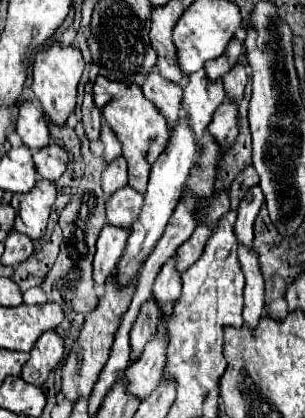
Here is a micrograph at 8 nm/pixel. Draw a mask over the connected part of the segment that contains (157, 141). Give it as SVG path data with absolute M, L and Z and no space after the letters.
M97 75L93 81L93 93L95 93L95 101L99 105L103 119L109 123L109 127L113 129L113 133L117 135L117 139L123 145L123 157L129 165L129 185L137 193L145 195L151 165L163 153L163 149L169 141L169 127L167 127L165 117L161 117L161 113L157 113L153 103L145 99L145 95L141 93L141 87L137 87L137 85L117 83L117 81L109 81L109 79Z

